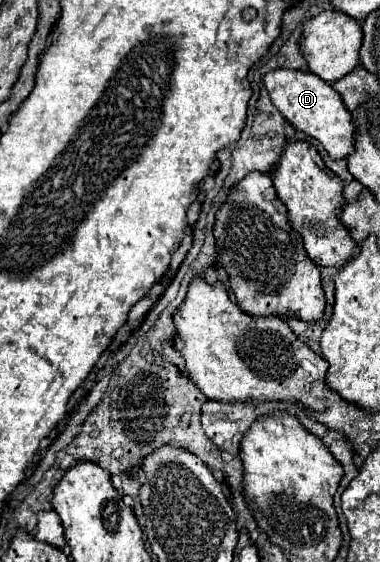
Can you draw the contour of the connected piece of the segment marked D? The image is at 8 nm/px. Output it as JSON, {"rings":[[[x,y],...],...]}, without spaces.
{"rings":[[[272,70],[264,76],[264,86],[270,94],[272,104],[282,116],[298,130],[316,138],[332,158],[346,158],[354,148],[354,126],[350,112],[346,110],[340,94],[322,78],[302,70]]]}

